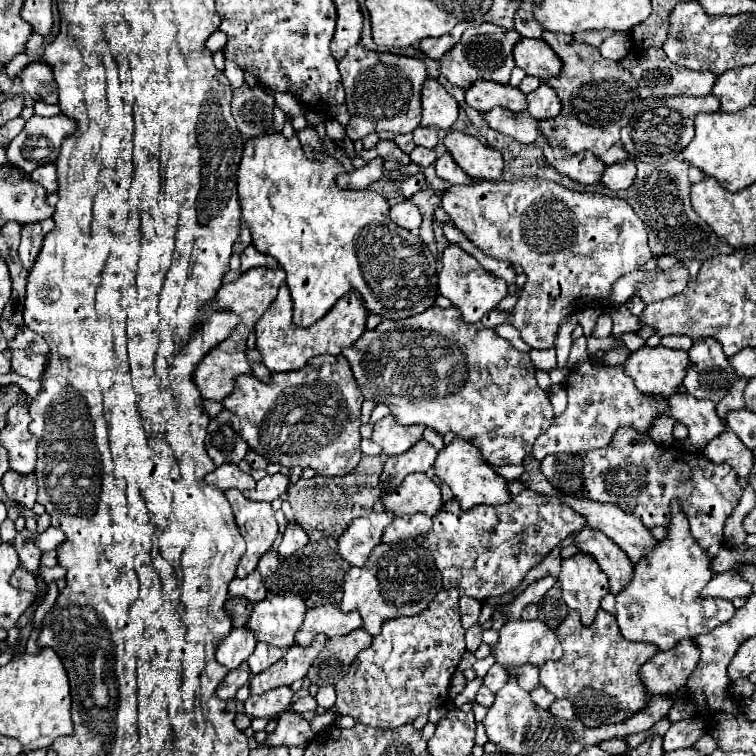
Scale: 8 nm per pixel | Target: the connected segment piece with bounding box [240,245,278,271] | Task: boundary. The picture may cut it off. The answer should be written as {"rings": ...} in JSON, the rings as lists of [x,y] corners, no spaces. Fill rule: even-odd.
{"rings":[[[248,245],[248,247],[242,251],[240,259],[242,259],[242,271],[248,271],[248,269],[252,269],[252,267],[270,267],[270,269],[276,269],[276,267],[278,267],[276,259],[272,259],[270,255],[264,255],[264,253],[260,253],[260,251],[256,251],[252,245]]]}

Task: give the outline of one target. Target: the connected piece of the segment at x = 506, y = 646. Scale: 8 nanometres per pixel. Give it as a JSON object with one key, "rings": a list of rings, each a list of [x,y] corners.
{"rings":[[[510,619],[498,631],[500,639],[492,645],[492,655],[502,667],[518,667],[524,663],[544,665],[562,657],[562,645],[556,633],[540,621]]]}

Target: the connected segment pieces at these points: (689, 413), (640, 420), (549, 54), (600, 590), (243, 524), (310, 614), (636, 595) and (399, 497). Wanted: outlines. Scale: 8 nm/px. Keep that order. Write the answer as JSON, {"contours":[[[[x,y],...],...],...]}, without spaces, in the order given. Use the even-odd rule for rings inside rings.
{"contours":[[[[676,393],[668,399],[672,399],[670,417],[688,427],[687,451],[692,449],[696,453],[702,453],[714,437],[726,431],[722,419],[716,413],[716,403],[692,399],[688,393]]],[[[588,359],[586,363],[574,367],[566,379],[566,391],[568,391],[568,407],[562,415],[554,417],[552,425],[536,439],[534,443],[534,457],[536,459],[544,459],[546,455],[554,455],[554,453],[586,453],[590,449],[600,449],[606,447],[612,439],[612,435],[622,427],[628,425],[632,429],[636,429],[640,435],[648,435],[652,423],[656,421],[656,417],[666,415],[668,413],[668,401],[662,395],[646,395],[640,393],[634,387],[632,377],[628,377],[624,373],[624,365],[596,365],[592,363],[592,359]]],[[[520,39],[512,51],[516,67],[524,69],[526,75],[534,75],[540,79],[552,77],[560,73],[560,59],[542,39]]],[[[578,553],[570,559],[564,559],[560,583],[562,599],[568,609],[580,611],[584,627],[592,625],[600,609],[600,601],[608,593],[608,579],[596,559],[588,553]]],[[[228,489],[224,491],[224,495],[246,541],[246,553],[240,559],[236,571],[238,577],[246,577],[258,567],[260,557],[272,547],[274,539],[278,537],[274,509],[270,503],[252,503],[250,499],[244,499],[244,495],[236,489]]],[[[322,605],[322,607],[306,611],[304,623],[300,631],[296,633],[296,643],[302,647],[308,647],[316,635],[326,635],[326,637],[348,635],[360,627],[362,627],[362,621],[360,621],[358,611],[342,615],[338,607]]],[[[672,503],[672,525],[668,527],[668,537],[666,541],[658,543],[656,551],[652,555],[646,555],[638,565],[634,565],[634,577],[632,583],[616,597],[616,621],[620,627],[620,633],[628,641],[646,641],[654,643],[660,651],[672,649],[676,643],[682,639],[694,639],[696,635],[712,631],[712,627],[728,621],[734,615],[734,605],[724,599],[700,599],[700,589],[708,583],[708,579],[714,575],[710,571],[710,559],[696,547],[696,541],[692,541],[690,529],[688,529],[688,519],[680,515],[678,503]]],[[[424,473],[420,475],[408,475],[400,487],[386,493],[382,497],[384,511],[394,513],[396,517],[424,513],[428,517],[434,517],[436,511],[442,507],[440,487],[428,479]]]]}

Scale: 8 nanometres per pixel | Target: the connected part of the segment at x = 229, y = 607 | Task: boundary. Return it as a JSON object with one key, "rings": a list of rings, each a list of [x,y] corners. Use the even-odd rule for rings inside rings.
{"rings":[[[228,599],[226,601],[226,607],[224,607],[228,613],[230,613],[230,619],[232,619],[232,627],[244,627],[244,623],[248,621],[248,611],[252,611],[252,603],[246,601],[246,599]]]}

